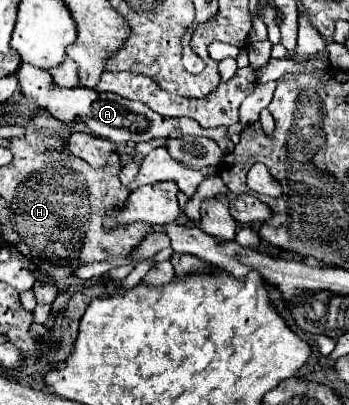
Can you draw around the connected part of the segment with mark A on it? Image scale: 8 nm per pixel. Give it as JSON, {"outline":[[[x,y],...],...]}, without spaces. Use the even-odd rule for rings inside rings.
{"outline":[[[22,63],[20,71],[16,75],[20,79],[20,89],[22,89],[24,97],[34,99],[38,107],[46,109],[48,113],[52,113],[56,119],[60,119],[64,123],[70,123],[70,117],[80,115],[86,121],[86,127],[88,127],[90,133],[94,133],[98,137],[104,137],[104,139],[110,139],[114,143],[128,143],[128,139],[134,139],[136,143],[140,143],[140,141],[150,141],[152,137],[186,137],[186,135],[194,135],[194,137],[214,139],[224,153],[234,151],[234,143],[228,137],[228,127],[202,129],[196,121],[190,121],[186,117],[180,117],[180,119],[158,117],[158,113],[150,111],[140,101],[124,99],[118,93],[100,93],[100,91],[86,89],[86,87],[64,89],[64,87],[58,87],[52,81],[48,71],[36,69],[34,65],[28,65],[28,63]]]}

